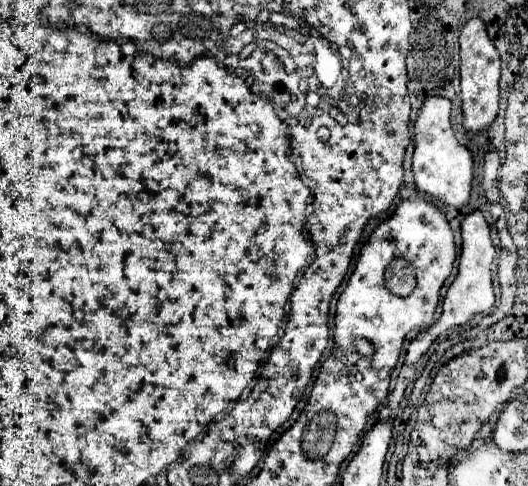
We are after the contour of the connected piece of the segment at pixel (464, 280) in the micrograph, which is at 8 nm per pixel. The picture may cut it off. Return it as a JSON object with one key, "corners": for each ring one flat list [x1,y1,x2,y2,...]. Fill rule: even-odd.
{"corners":[[473,210,471,214,465,214,461,220,461,232,463,232,463,252,459,258,459,274,453,280,453,284,447,288,447,294,443,300,443,312,441,312,439,320,429,330,425,330,423,334,417,336,417,340,413,342,415,348,419,344,425,344,423,350,427,350,427,346,431,346,431,342,439,334,445,334,447,330,451,330,455,326,467,324,475,314,491,312,495,308,495,294,491,288,491,262,495,256,495,248,491,242,491,228,489,228,489,222,485,220,483,212]]}

